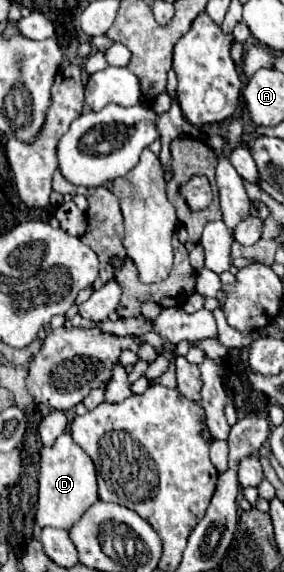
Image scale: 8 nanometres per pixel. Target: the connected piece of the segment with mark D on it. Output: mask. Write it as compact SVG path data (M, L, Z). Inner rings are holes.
M64 432L56 446L40 450L40 488L38 488L38 504L36 504L36 524L40 528L54 526L64 528L72 526L80 514L84 514L96 500L98 500L98 486L96 486L96 468L88 454L76 446L72 436Z

